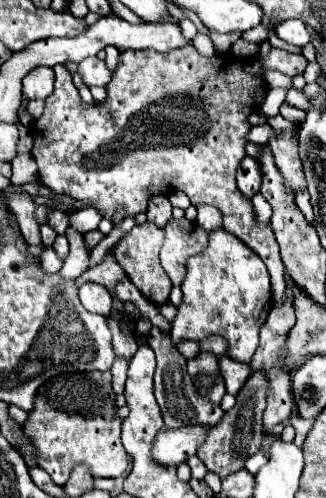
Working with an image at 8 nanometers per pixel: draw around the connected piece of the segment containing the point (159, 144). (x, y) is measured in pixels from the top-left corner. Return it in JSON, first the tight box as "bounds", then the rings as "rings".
{"bounds":[30,44,308,302],"rings":[[[190,44],[164,54],[126,50],[120,54],[116,72],[112,72],[112,84],[106,86],[108,98],[102,104],[88,106],[82,104],[79,91],[66,66],[58,64],[58,68],[54,68],[54,92],[46,98],[46,108],[42,116],[34,122],[34,128],[30,128],[34,138],[32,156],[38,164],[40,182],[48,190],[62,190],[62,194],[72,196],[74,200],[96,202],[102,216],[108,220],[112,220],[112,214],[118,206],[126,208],[126,212],[132,216],[144,212],[148,204],[148,186],[182,190],[188,194],[194,206],[216,206],[224,216],[224,228],[240,238],[248,248],[252,248],[268,266],[268,272],[272,276],[272,298],[274,302],[278,302],[286,290],[280,248],[274,240],[274,232],[270,232],[270,224],[260,226],[254,220],[250,200],[242,196],[242,192],[236,188],[236,168],[246,156],[244,136],[250,130],[246,118],[252,110],[256,110],[252,90],[264,84],[264,72],[278,70],[288,76],[296,76],[302,74],[306,66],[308,60],[302,54],[292,54],[278,48],[272,48],[268,58],[256,58],[254,62],[238,62],[238,59],[227,59],[220,55],[206,60]]]}

